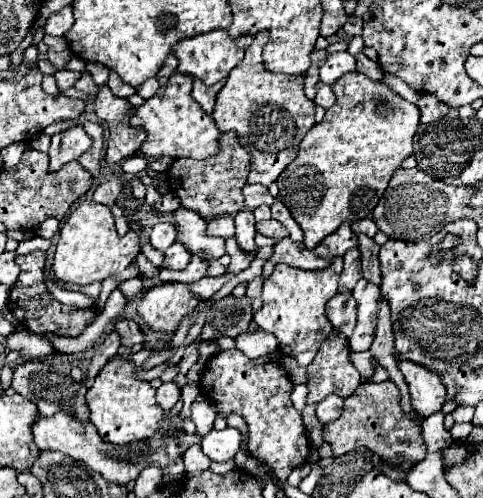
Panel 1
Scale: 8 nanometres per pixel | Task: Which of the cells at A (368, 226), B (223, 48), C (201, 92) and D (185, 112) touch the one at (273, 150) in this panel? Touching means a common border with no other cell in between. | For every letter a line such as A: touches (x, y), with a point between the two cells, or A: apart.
A: apart
B: touches (242, 59)
C: touches (216, 97)
D: touches (215, 124)

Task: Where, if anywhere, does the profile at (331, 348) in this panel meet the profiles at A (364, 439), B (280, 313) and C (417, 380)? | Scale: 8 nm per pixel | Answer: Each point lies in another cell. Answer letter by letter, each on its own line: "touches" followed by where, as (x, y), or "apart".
A: touches (354, 391)
B: touches (317, 350)
C: apart

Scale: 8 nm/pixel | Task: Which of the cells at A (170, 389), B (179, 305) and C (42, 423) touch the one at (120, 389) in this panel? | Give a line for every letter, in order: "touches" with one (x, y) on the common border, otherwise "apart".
A: touches (158, 403)
B: apart
C: touches (129, 442)

